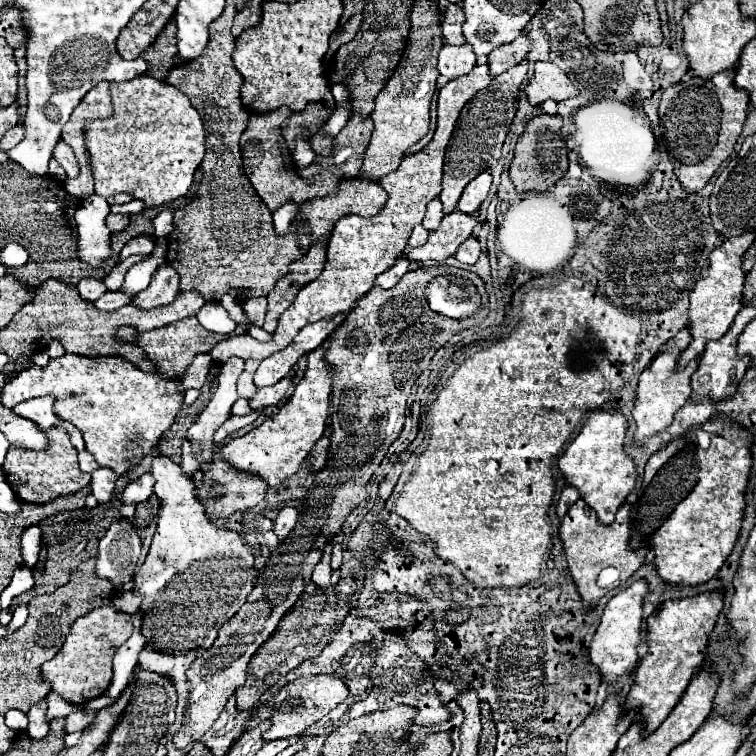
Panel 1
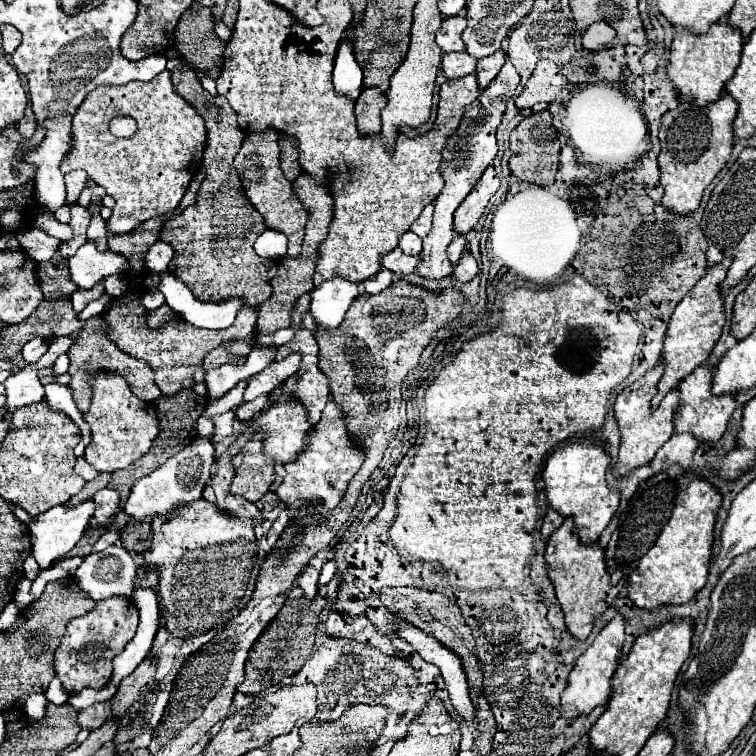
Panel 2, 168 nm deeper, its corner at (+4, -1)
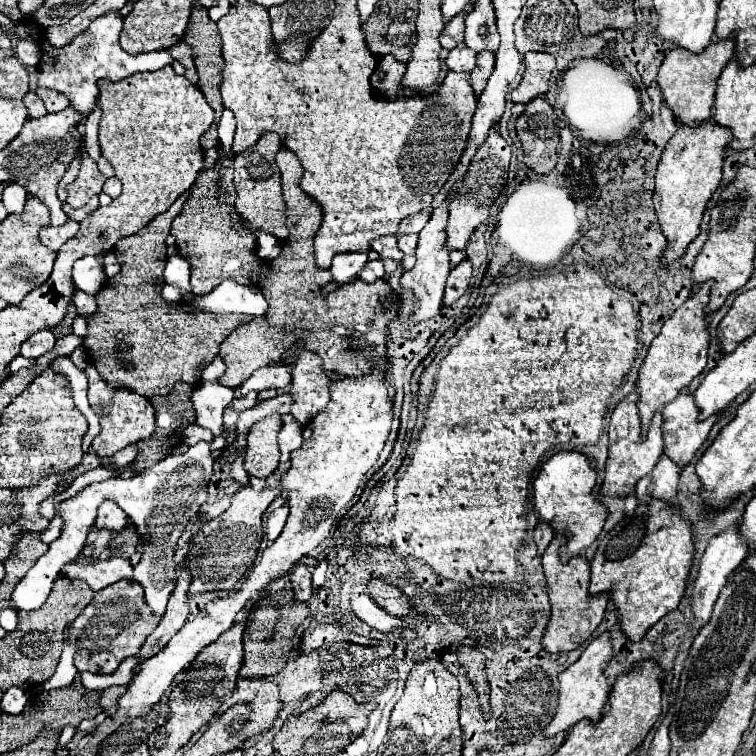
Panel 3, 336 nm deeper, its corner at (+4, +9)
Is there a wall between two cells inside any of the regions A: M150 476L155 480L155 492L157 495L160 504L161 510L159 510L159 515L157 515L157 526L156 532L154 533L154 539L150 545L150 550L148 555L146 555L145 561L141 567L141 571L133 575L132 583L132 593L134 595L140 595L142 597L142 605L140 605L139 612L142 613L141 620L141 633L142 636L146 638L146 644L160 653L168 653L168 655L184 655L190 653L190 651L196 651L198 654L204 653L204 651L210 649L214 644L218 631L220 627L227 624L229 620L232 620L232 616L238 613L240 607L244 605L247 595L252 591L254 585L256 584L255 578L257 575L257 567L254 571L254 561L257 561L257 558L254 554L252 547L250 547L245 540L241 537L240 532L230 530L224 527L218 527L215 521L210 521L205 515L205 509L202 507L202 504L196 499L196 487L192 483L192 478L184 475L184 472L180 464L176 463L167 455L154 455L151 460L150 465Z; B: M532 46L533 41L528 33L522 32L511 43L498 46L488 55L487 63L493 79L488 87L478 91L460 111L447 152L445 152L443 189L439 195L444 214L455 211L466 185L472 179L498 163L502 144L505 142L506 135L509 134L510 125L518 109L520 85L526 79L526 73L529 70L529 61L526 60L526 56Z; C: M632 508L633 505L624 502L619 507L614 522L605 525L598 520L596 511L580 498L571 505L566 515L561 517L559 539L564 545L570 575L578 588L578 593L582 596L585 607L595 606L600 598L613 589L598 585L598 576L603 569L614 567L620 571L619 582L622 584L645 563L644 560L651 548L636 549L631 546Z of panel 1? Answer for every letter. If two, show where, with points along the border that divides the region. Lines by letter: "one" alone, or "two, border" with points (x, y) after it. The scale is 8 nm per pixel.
A: one
B: two, border (525, 59), (510, 66), (500, 74), (493, 76)
C: one

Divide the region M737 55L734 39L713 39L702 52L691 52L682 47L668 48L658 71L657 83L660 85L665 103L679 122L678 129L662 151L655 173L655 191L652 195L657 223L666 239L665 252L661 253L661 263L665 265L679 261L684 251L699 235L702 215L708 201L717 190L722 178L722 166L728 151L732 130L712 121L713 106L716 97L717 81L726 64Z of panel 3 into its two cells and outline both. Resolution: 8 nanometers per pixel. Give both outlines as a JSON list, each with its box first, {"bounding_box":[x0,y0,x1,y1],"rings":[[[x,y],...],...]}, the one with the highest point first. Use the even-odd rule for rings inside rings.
[{"bounding_box":[657,39,737,127],"rings":[[[713,39],[707,48],[704,48],[702,52],[691,52],[682,47],[670,47],[668,48],[663,62],[660,65],[658,71],[657,83],[660,85],[662,95],[665,103],[672,110],[675,119],[682,124],[687,124],[689,127],[697,125],[698,123],[711,119],[713,113],[713,106],[716,97],[717,81],[722,73],[722,69],[726,67],[726,64],[737,55],[736,42],[734,39]]]},{"bounding_box":[652,119,733,265],"rings":[[[712,119],[693,127],[678,123],[677,127],[676,133],[662,151],[652,195],[657,223],[666,239],[665,252],[661,253],[661,263],[665,265],[679,261],[687,246],[699,235],[702,215],[721,182],[722,166],[729,141],[733,138],[731,129]]]}]

